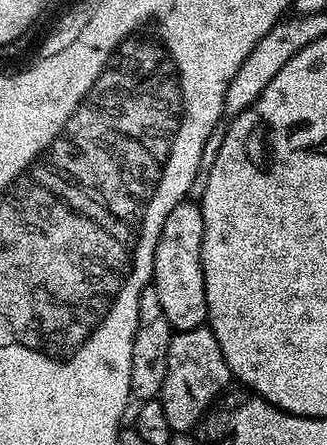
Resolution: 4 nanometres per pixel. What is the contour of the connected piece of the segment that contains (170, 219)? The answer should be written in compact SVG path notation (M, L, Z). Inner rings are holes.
M184 200L165 216L165 224L161 228L161 236L157 240L153 272L153 285L157 292L157 300L161 300L161 308L165 312L165 320L169 320L172 331L192 330L207 322L207 301L205 300L205 280L203 279L203 265L201 264L201 248L205 236L205 220L203 208L198 201Z

